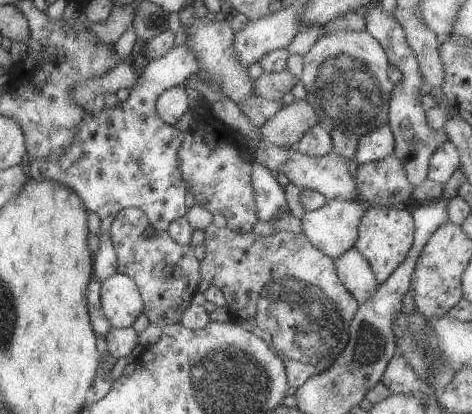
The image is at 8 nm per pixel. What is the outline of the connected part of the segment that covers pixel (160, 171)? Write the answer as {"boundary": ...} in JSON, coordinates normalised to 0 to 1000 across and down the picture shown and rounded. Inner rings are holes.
{"boundary":[[[388,101],[341,140],[320,145],[278,210],[273,234],[246,256],[222,258],[197,275],[189,258],[159,333],[121,382],[55,386],[57,423],[78,440],[121,440],[125,449],[163,469],[176,502],[199,512],[212,529],[210,594],[195,611],[195,667],[210,681],[246,659],[248,628],[233,580],[233,548],[244,517],[267,500],[294,502],[326,558],[354,558],[358,541],[390,524],[394,449],[379,415],[375,362],[388,343],[388,319],[350,300],[328,275],[333,232],[360,210],[390,205],[396,188],[422,171],[422,150],[400,111]]]}

